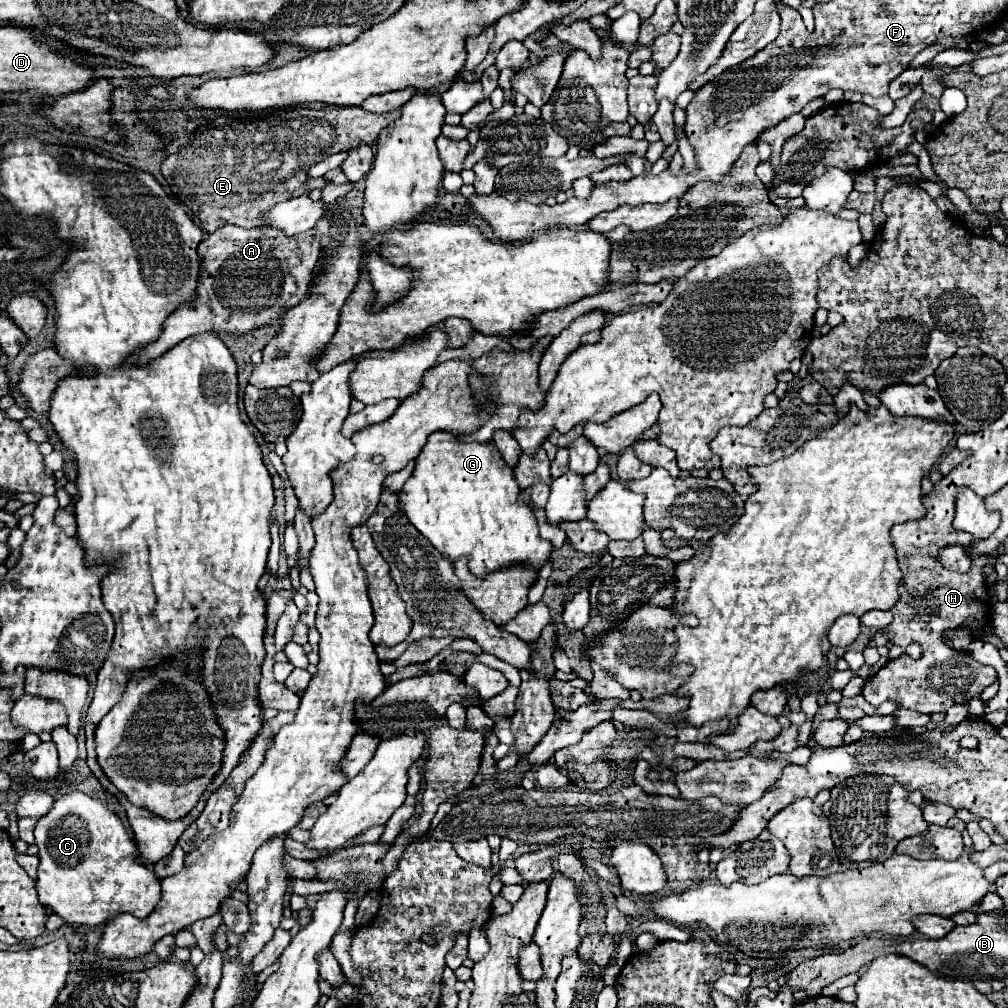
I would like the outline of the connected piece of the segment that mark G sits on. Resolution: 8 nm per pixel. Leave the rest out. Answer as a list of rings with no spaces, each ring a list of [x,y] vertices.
[[[437,431],[437,433],[429,435],[427,445],[423,447],[421,455],[419,455],[417,461],[415,461],[415,469],[413,469],[411,477],[409,477],[409,479],[405,481],[405,485],[401,487],[401,491],[399,491],[399,507],[401,507],[401,511],[407,515],[407,519],[417,527],[417,531],[419,531],[421,535],[425,535],[425,537],[431,541],[431,545],[433,545],[441,555],[449,557],[451,561],[459,559],[461,555],[471,557],[469,569],[473,571],[473,575],[485,577],[487,573],[491,573],[491,571],[495,571],[495,569],[509,567],[509,565],[515,565],[515,563],[529,563],[529,565],[533,565],[535,569],[539,569],[541,565],[545,565],[547,561],[551,561],[551,555],[553,555],[551,543],[549,543],[549,541],[543,541],[543,539],[539,537],[539,525],[537,525],[537,521],[535,521],[533,511],[531,511],[527,505],[519,505],[519,503],[517,503],[519,493],[521,493],[521,489],[519,489],[519,485],[517,485],[517,481],[515,481],[513,469],[501,459],[501,455],[499,455],[497,447],[493,445],[493,441],[489,441],[489,443],[463,443],[463,441],[459,441],[453,433]]]

